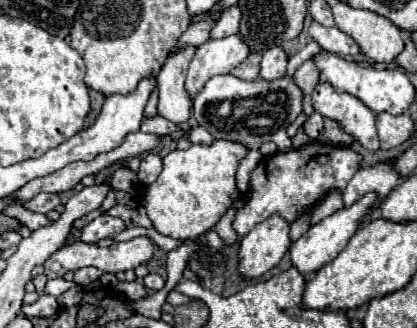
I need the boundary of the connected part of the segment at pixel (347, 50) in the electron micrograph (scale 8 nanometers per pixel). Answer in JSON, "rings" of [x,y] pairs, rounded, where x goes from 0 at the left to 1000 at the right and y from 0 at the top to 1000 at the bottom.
{"rings":[[[751,70],[741,82],[741,107],[770,137],[770,149],[779,155],[794,155],[803,168],[823,168],[823,174],[856,174],[866,155],[861,155],[861,137],[837,113],[827,107],[823,95],[813,95],[808,82],[775,82],[765,70]]]}

